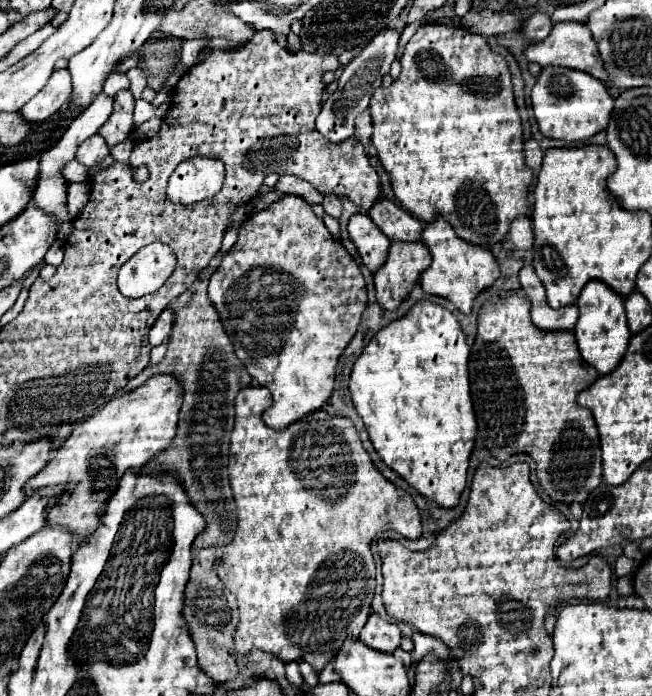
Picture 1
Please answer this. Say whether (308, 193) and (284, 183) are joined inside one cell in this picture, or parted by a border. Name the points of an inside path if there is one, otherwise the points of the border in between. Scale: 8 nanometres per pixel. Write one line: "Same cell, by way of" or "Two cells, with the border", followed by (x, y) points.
Same cell, by way of (296, 188)

